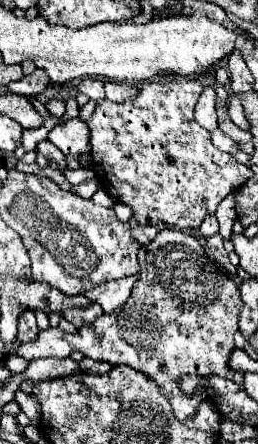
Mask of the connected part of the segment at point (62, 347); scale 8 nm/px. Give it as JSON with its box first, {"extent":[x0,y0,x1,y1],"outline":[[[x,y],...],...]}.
{"extent":[16,229,242,421],"outline":[[[178,229],[160,231],[148,245],[144,245],[138,253],[140,261],[140,281],[134,285],[130,299],[120,305],[114,313],[98,317],[92,325],[80,327],[78,333],[64,333],[60,327],[50,327],[38,333],[36,341],[20,343],[16,349],[18,357],[28,361],[42,357],[68,357],[72,351],[80,351],[86,357],[96,361],[106,361],[112,365],[130,365],[152,379],[170,399],[174,415],[184,421],[194,415],[202,395],[194,399],[186,399],[180,393],[180,375],[196,373],[196,375],[222,375],[230,377],[238,385],[242,385],[242,373],[234,373],[228,369],[228,357],[234,351],[234,333],[238,331],[238,315],[242,309],[240,289],[228,279],[220,267],[206,255],[200,241]]]}

